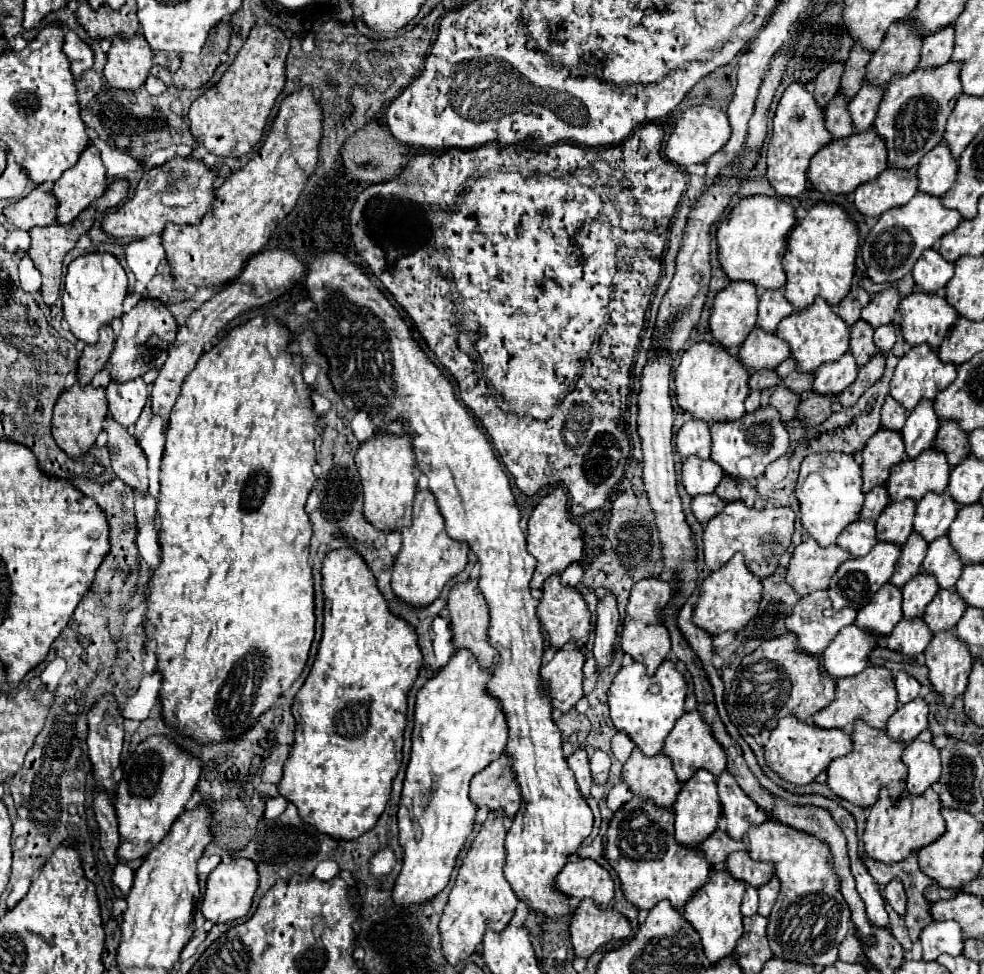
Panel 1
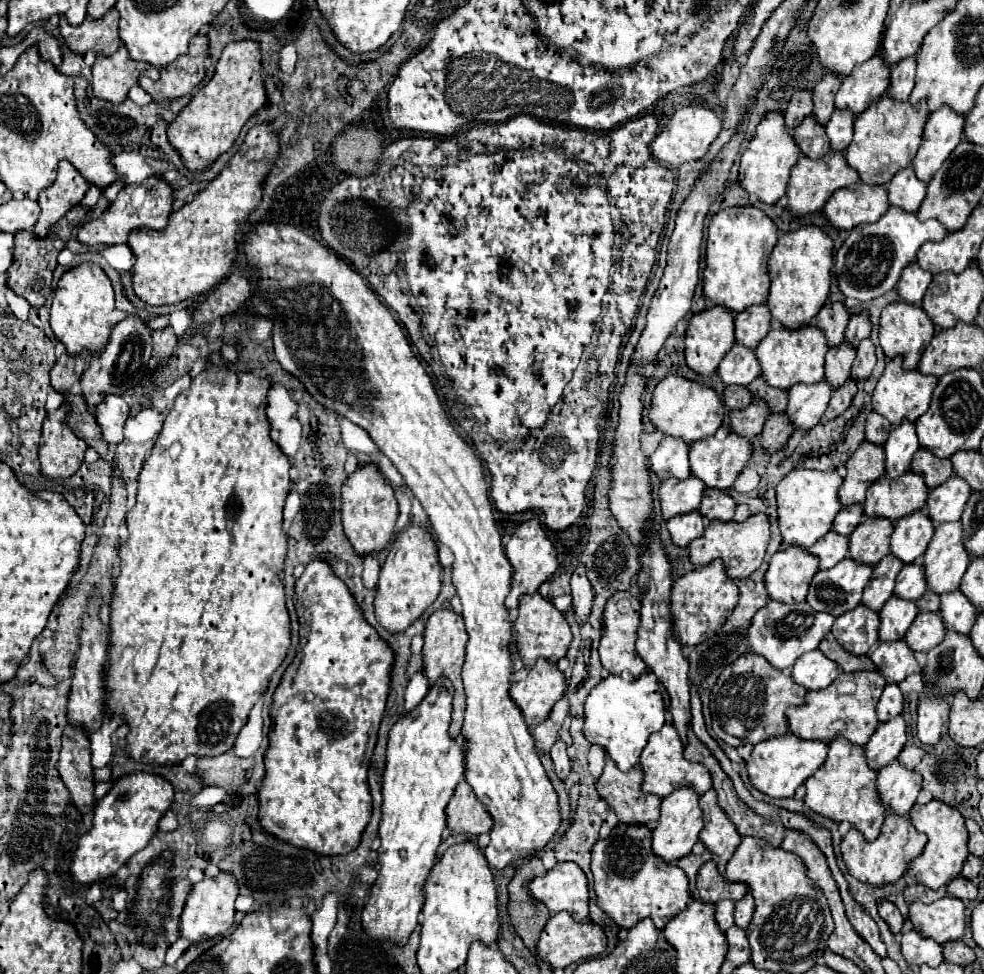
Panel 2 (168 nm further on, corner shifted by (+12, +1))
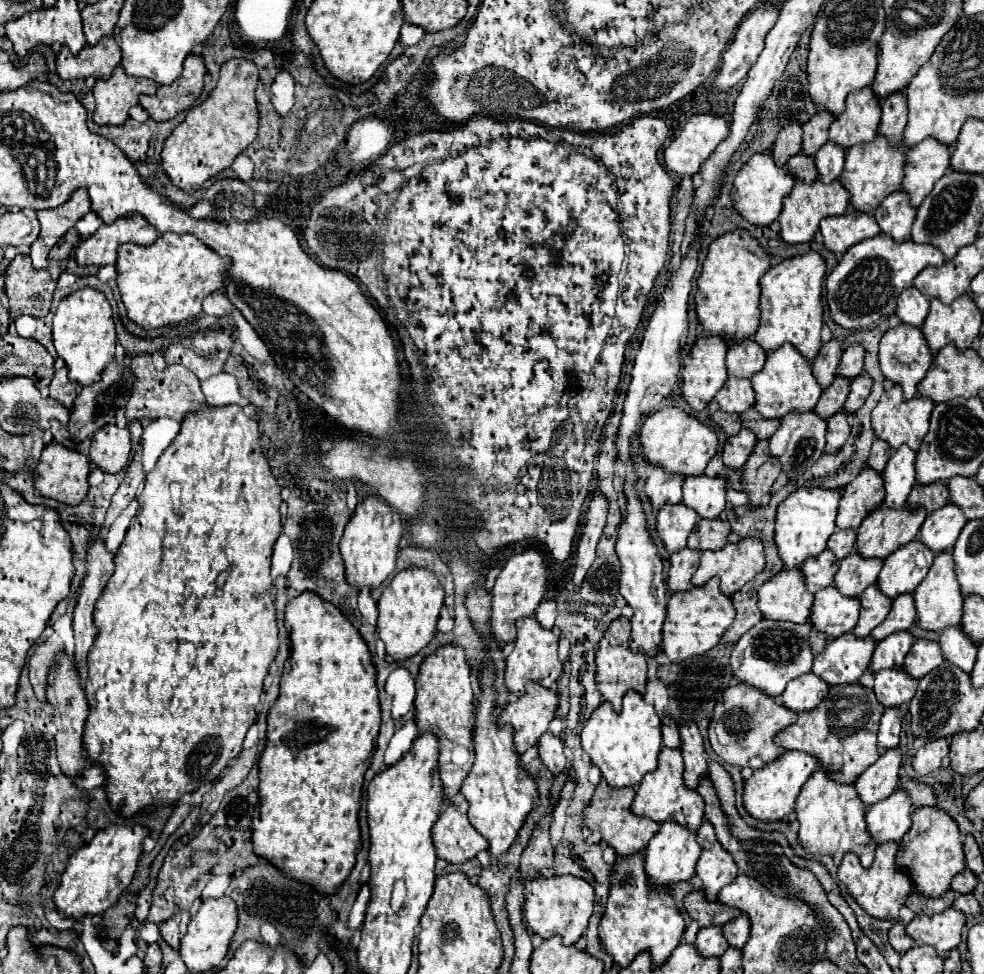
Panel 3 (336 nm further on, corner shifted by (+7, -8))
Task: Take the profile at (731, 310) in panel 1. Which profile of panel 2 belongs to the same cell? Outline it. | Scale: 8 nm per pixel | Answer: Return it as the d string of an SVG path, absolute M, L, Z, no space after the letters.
M723 306L703 310L691 318L685 332L685 362L693 372L709 376L733 342L733 314Z

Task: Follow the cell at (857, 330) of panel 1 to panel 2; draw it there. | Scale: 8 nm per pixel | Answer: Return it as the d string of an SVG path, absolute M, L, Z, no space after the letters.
M843 342L839 348L831 348L825 356L825 382L837 390L851 374L851 364L855 360L855 350Z

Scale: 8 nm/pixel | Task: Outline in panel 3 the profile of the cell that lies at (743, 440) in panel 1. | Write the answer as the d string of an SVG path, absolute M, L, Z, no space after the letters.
M702 473L700 477L688 477L684 481L682 503L696 509L700 517L712 519L718 517L726 507L726 489L728 481L720 475L710 477Z

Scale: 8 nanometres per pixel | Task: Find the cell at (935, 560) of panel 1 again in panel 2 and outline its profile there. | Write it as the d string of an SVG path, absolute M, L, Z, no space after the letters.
M919 562L907 564L897 576L895 584L895 596L903 600L919 600L927 592L927 584L923 584L923 566Z

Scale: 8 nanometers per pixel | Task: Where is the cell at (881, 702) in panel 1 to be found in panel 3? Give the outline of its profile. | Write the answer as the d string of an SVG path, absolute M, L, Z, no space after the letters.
M852 683L830 687L828 697L808 713L800 713L794 725L788 725L776 735L776 743L784 749L798 749L820 759L824 771L838 783L854 783L862 771L868 769L878 757L876 731L882 717L880 701L872 689Z

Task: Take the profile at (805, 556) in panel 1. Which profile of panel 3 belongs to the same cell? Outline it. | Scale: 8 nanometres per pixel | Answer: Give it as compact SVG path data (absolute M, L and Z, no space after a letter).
M782 569L758 589L758 607L766 619L806 623L814 595L804 589L798 569Z

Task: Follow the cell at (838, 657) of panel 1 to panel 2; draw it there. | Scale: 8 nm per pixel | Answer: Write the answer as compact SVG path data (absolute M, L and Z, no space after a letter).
M813 650L803 654L793 664L791 678L807 690L823 690L837 678L837 674L839 666L833 660L825 658L819 650Z

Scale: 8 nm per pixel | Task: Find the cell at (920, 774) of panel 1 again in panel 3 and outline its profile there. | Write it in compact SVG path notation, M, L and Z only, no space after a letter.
M896 789L884 801L870 805L866 823L874 841L900 841L912 825L912 811L912 801L908 801L908 793L904 793L902 789Z

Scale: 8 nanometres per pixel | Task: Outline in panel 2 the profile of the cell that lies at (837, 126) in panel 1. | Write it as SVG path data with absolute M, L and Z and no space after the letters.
M807 116L793 130L793 138L795 138L795 144L799 146L801 154L811 160L819 160L829 152L827 134L823 132L821 124L815 124L815 120L811 120L811 116Z

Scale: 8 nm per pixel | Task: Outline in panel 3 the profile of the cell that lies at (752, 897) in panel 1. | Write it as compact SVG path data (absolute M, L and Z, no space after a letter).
M712 925L712 929L700 929L696 937L696 947L700 955L720 957L728 949L728 941L724 941L724 933L720 933L722 925Z

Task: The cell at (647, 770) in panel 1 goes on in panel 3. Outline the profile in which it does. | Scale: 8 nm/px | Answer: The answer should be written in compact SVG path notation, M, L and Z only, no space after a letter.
M604 779L598 783L592 803L586 809L588 815L584 821L584 827L592 829L592 831L600 831L602 841L612 845L616 849L618 855L632 855L644 849L644 845L648 845L648 841L658 833L660 825L648 817L638 817L630 811L630 805L634 801L634 787L622 787L622 789L612 789Z

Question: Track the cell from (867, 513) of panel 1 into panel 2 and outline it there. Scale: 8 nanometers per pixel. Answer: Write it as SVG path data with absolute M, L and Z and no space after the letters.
M851 504L851 506L845 506L839 510L839 514L833 520L833 530L837 534L849 536L861 522L863 522L863 506Z

